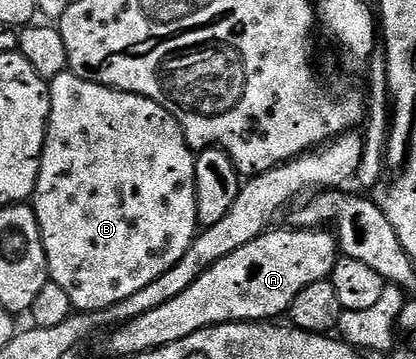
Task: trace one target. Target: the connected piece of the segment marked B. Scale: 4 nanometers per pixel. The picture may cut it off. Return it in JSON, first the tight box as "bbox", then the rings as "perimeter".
{"bbox":[33,70,201,312],"perimeter":[[[65,70],[50,80],[51,108],[47,122],[47,136],[43,142],[43,155],[39,158],[39,176],[33,196],[33,206],[37,225],[41,229],[41,241],[47,258],[47,273],[50,282],[61,285],[69,296],[72,308],[76,312],[104,311],[109,305],[117,305],[117,301],[125,301],[125,297],[133,297],[133,293],[145,289],[145,285],[157,281],[161,273],[169,273],[181,257],[185,257],[185,249],[195,239],[201,224],[197,217],[197,189],[195,188],[196,152],[185,141],[185,133],[181,125],[161,104],[128,91],[117,91],[114,87],[106,87],[93,81],[85,81],[77,77],[71,70]]]}

